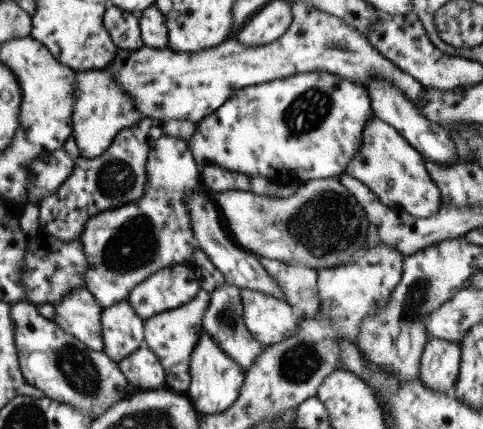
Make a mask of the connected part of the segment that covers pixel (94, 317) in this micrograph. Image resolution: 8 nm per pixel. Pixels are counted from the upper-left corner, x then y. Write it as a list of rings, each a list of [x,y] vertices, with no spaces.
[[[87,288],[72,289],[54,305],[54,321],[65,333],[85,343],[90,350],[103,351],[102,306]]]

